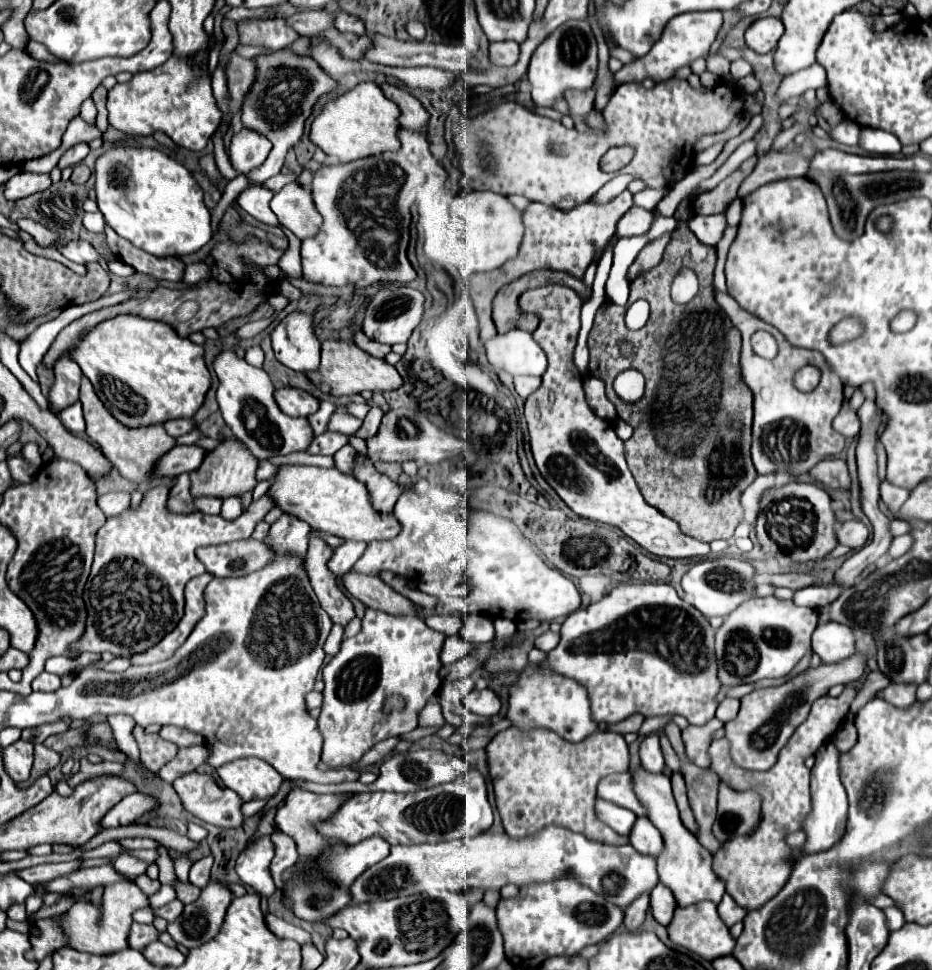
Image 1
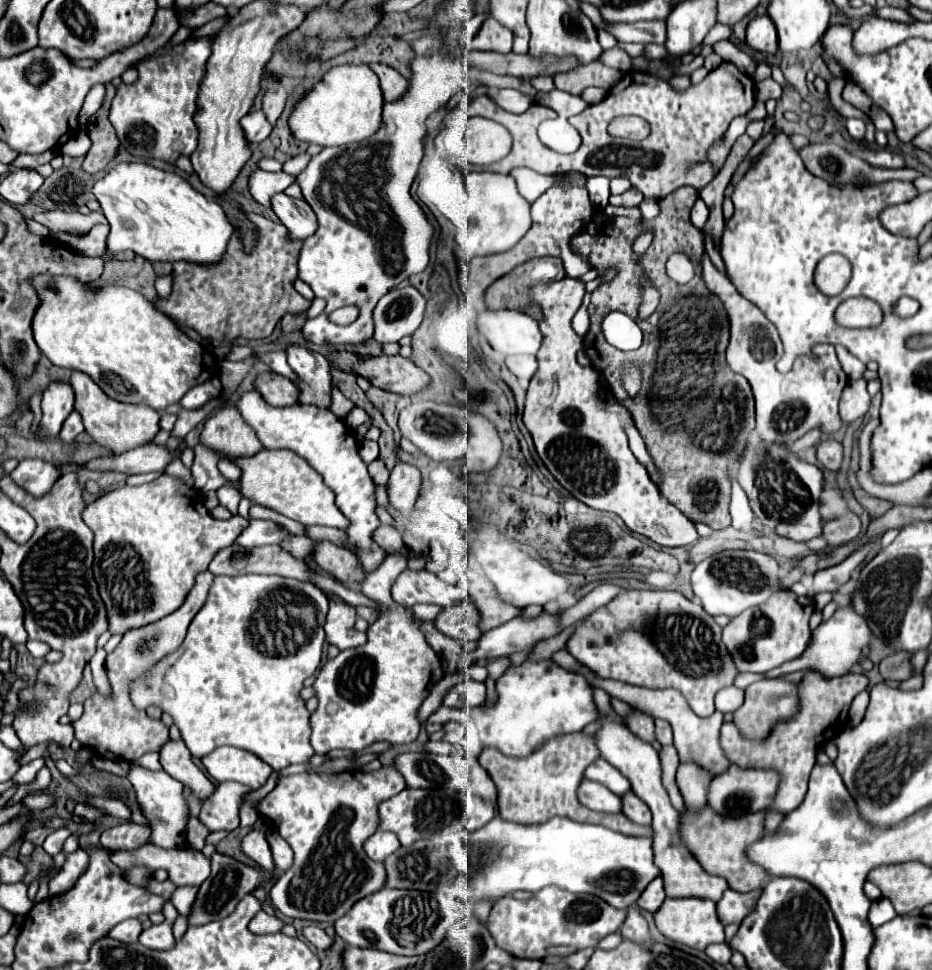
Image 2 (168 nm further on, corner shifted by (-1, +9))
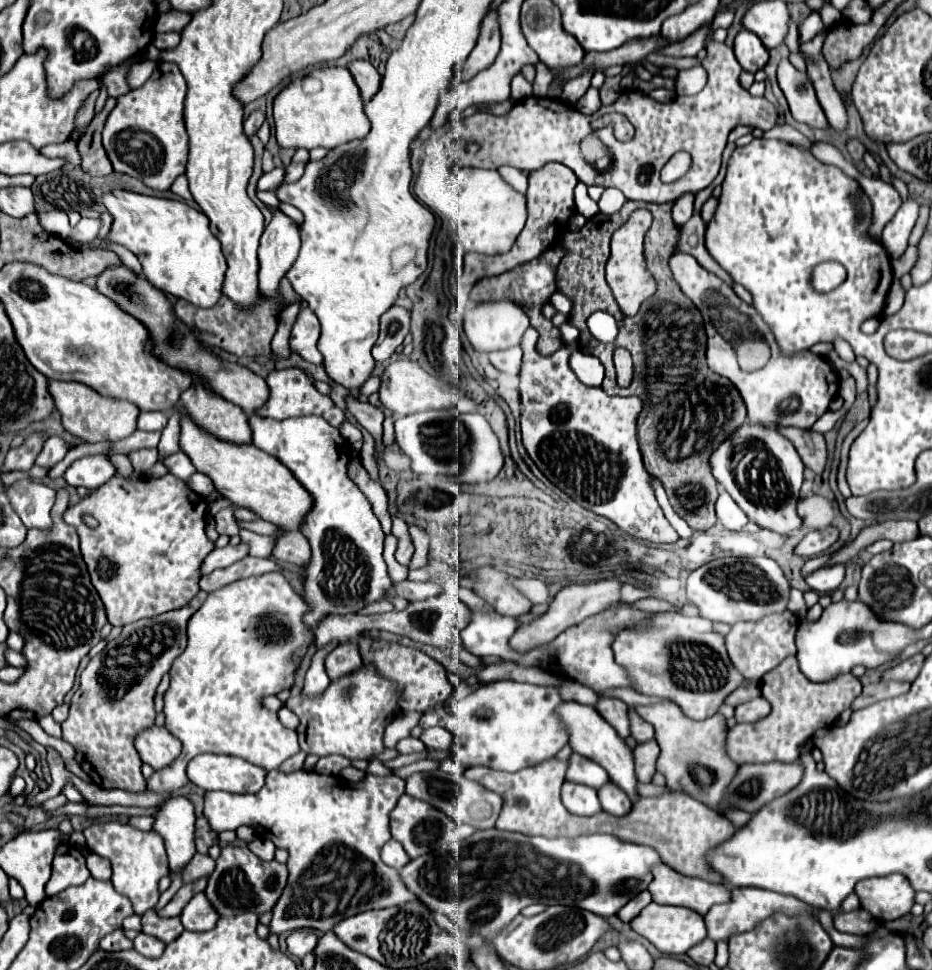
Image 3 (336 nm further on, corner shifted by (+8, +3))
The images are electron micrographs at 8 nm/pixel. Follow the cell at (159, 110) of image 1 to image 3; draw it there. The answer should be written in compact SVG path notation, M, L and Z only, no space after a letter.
M159 62L153 76L137 90L117 98L117 106L103 128L103 148L115 172L133 176L145 186L165 192L177 176L185 174L189 152L183 108L185 108L185 78L175 64Z

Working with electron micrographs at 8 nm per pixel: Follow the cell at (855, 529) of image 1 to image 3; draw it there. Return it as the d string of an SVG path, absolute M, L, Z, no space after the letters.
M829 526L825 530L817 530L817 532L809 532L793 550L793 554L797 556L803 556L803 558L813 558L813 556L819 556L823 552L829 550L829 546L837 540L839 532L837 528Z

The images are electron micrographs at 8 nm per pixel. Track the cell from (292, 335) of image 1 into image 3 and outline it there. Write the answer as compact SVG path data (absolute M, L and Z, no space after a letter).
M301 368L273 370L267 376L267 386L269 386L269 398L267 398L267 402L259 410L255 410L257 416L265 416L265 418L273 418L273 420L285 420L285 418L295 418L295 416L317 414L317 416L323 416L337 430L347 420L345 414L329 400L329 396L323 396L323 394L319 394L315 390L315 386L311 382L311 376L305 370L301 370Z

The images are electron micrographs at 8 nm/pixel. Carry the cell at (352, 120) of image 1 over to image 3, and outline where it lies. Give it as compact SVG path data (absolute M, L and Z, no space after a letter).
M315 68L303 78L289 82L273 100L275 138L281 148L335 148L369 132L359 88L347 68Z

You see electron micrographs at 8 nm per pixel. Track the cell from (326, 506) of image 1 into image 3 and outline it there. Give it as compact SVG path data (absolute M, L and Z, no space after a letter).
M181 408L179 428L181 428L179 432L181 452L189 456L197 472L203 472L213 480L215 490L219 490L221 496L231 500L235 506L253 510L259 518L273 522L275 526L287 526L287 528L301 526L301 520L307 516L313 504L311 496L277 458L267 456L263 450L255 448L253 444L233 444L215 438L213 434L197 426L183 408Z

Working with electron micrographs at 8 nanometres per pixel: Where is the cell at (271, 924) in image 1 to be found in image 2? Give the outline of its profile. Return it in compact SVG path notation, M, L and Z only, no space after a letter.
M260 910L252 922L250 922L250 930L254 934L272 934L272 932L280 932L284 928L284 922L278 916L270 916L264 910Z

